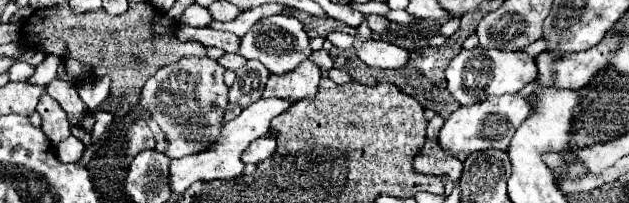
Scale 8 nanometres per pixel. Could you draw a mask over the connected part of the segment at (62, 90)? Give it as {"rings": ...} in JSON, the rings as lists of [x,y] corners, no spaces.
{"rings":[[[53,79],[49,85],[47,85],[47,93],[59,101],[59,105],[67,111],[67,117],[71,121],[71,133],[75,137],[79,137],[85,145],[89,145],[91,141],[91,133],[85,135],[85,131],[81,131],[81,127],[77,127],[77,123],[81,121],[83,117],[83,111],[85,111],[85,105],[81,101],[81,97],[77,95],[77,87],[71,83],[71,81],[63,81],[63,79]]]}

